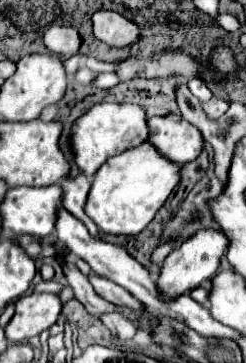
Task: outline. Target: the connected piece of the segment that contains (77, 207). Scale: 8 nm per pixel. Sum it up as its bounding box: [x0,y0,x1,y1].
[59,173,99,237]

